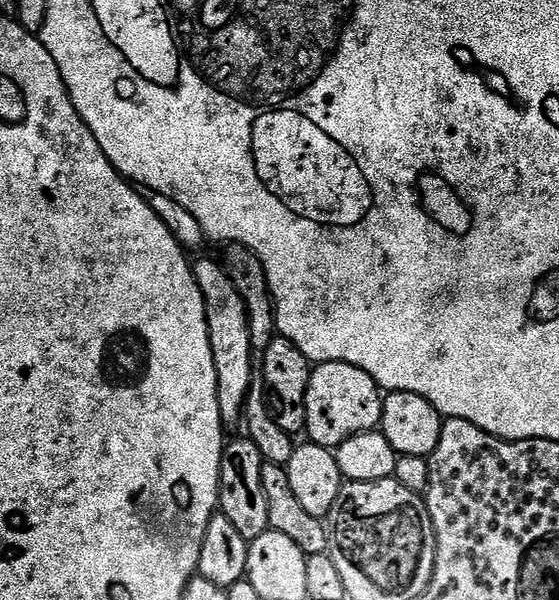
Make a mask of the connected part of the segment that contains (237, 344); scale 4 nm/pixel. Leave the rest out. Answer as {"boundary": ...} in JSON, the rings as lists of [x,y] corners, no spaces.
{"boundary":[[[204,257],[200,262],[195,262],[194,272],[206,303],[208,334],[218,383],[220,418],[225,426],[232,427],[232,425],[241,424],[244,404],[247,403],[248,393],[254,384],[254,378],[252,378],[252,373],[254,377],[254,357],[252,361],[254,338],[250,328],[250,309],[244,304],[242,295],[234,287],[230,275],[224,270],[219,260],[211,261],[210,258]]]}

